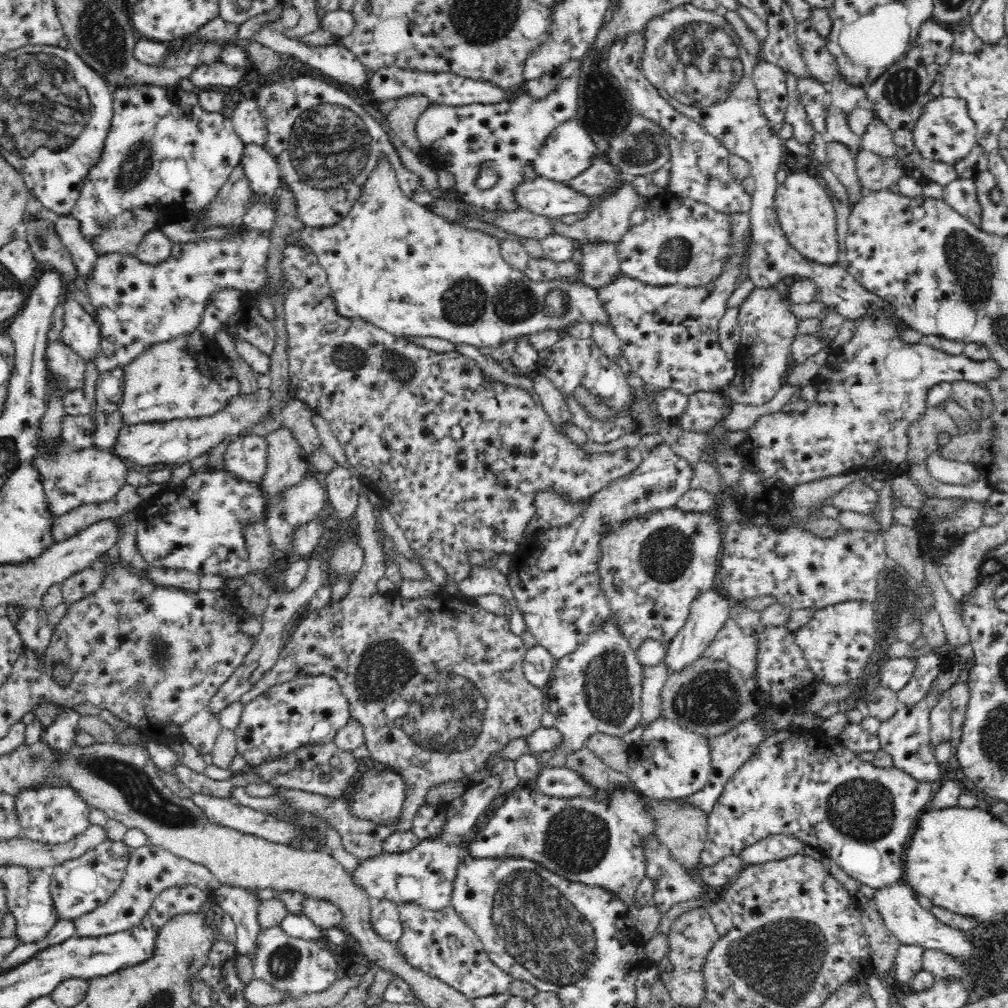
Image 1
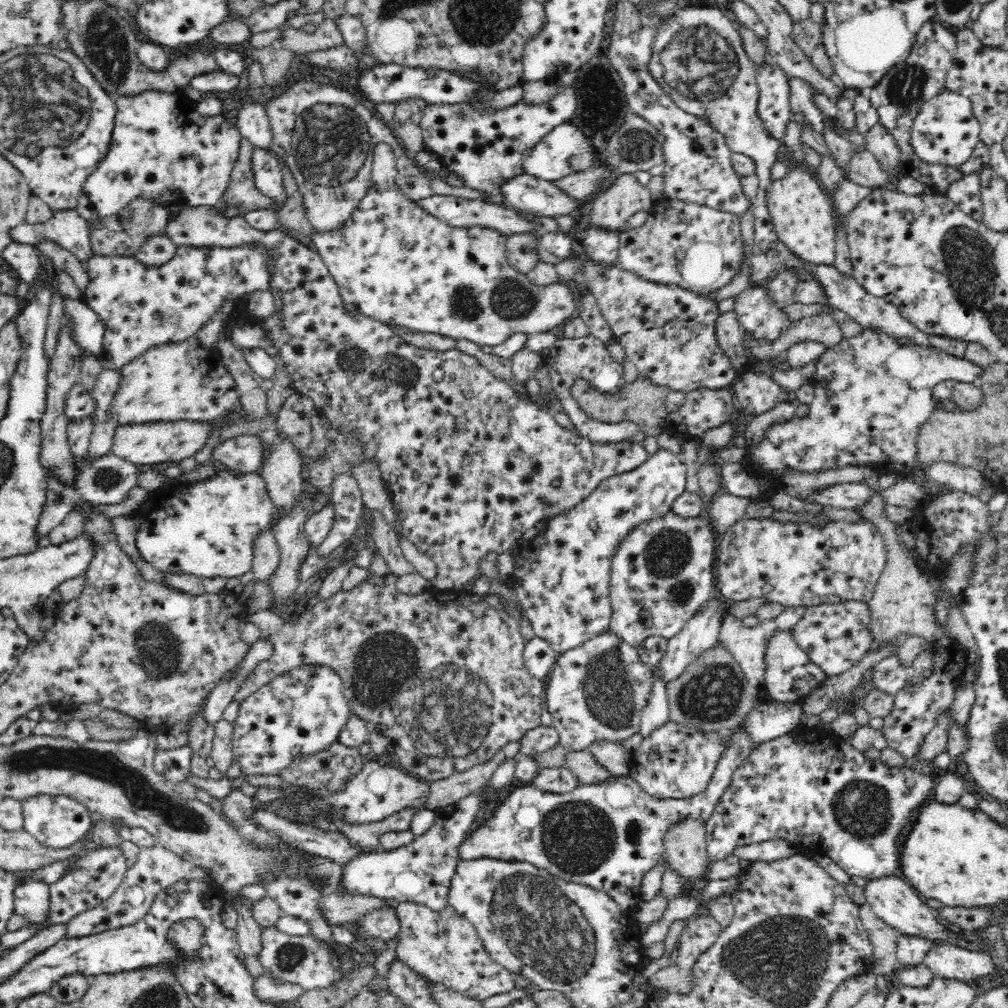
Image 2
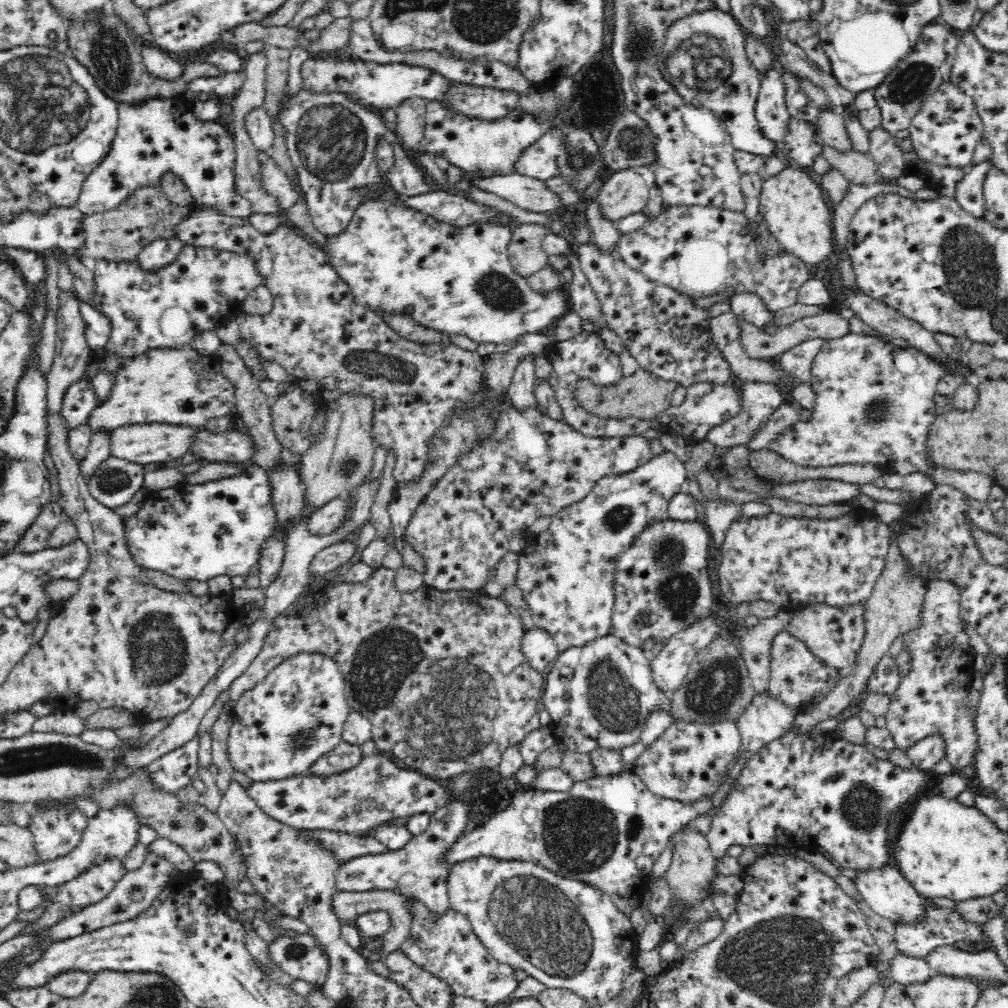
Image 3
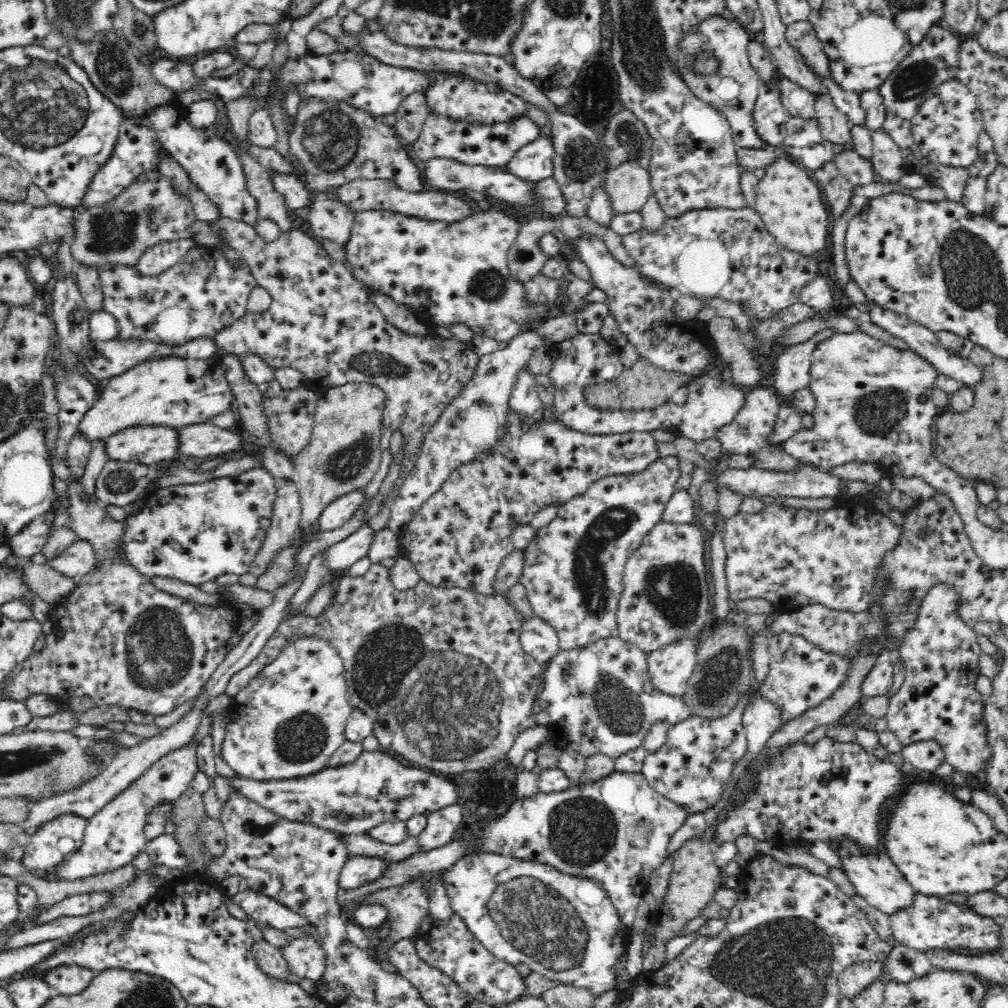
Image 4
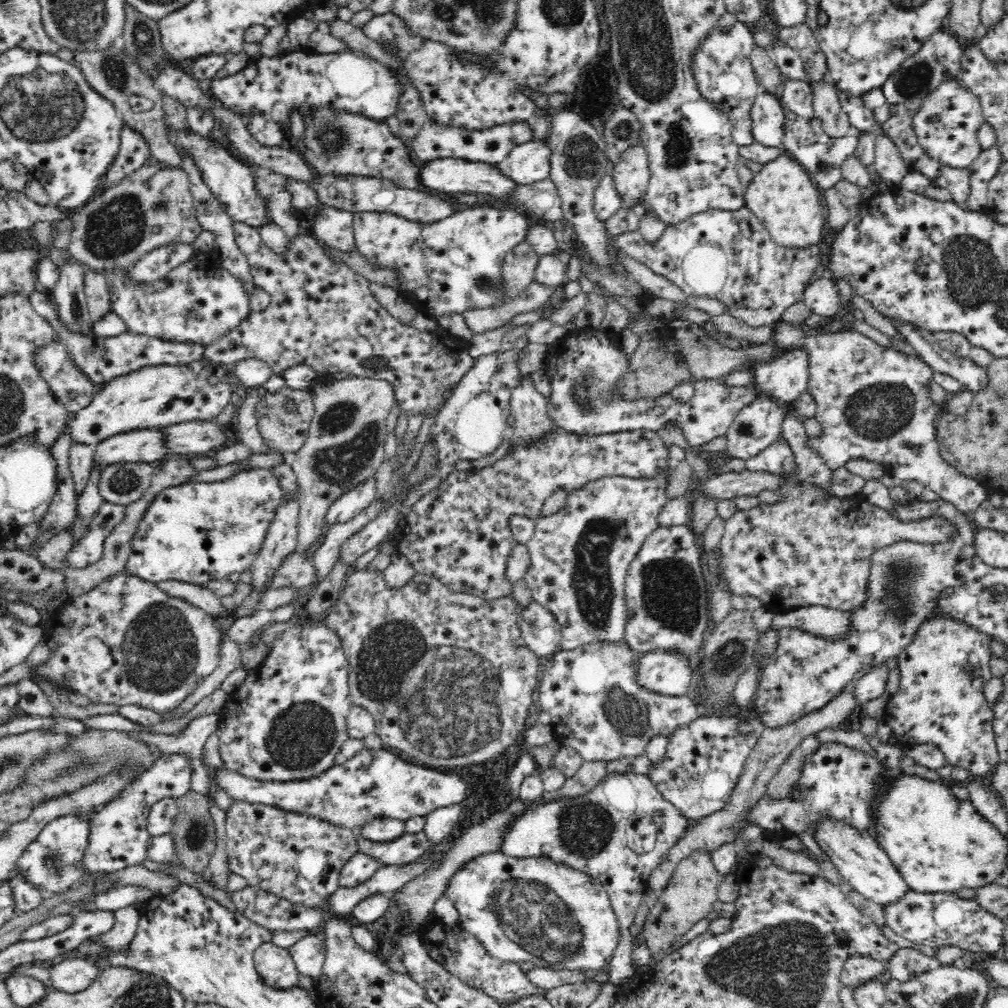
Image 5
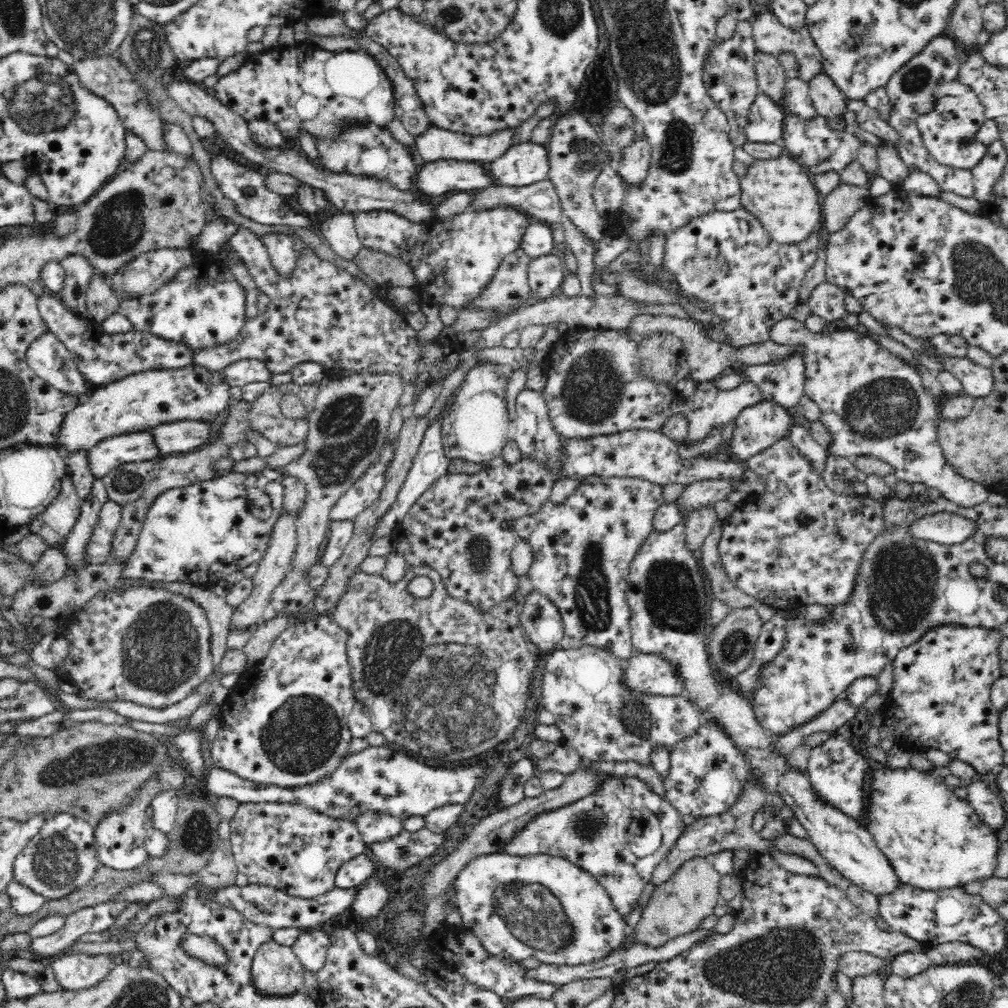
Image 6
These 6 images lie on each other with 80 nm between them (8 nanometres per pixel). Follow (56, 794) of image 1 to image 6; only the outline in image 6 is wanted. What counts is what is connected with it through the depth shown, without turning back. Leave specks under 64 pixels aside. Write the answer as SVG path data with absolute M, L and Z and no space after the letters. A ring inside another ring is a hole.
M56 813L45 820L37 836L32 837L17 855L13 864L13 879L36 894L56 899L88 884L98 867L98 859L94 855L94 827L70 813Z

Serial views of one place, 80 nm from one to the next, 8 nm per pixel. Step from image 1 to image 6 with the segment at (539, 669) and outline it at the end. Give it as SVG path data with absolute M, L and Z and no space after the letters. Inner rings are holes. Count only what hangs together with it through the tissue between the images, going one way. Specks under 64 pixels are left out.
M536 591L520 602L519 626L531 647L541 654L558 648L564 630L558 608Z

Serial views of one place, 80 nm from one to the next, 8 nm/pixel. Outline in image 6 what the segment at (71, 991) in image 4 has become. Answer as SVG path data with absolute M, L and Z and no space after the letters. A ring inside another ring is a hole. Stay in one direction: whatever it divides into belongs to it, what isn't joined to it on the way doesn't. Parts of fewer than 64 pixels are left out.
M70 953L52 958L48 966L62 991L84 991L99 984L115 964L108 955Z

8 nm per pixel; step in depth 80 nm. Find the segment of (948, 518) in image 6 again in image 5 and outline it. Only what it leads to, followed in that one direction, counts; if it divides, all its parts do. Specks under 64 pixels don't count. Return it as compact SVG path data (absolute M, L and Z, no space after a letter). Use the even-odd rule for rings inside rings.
M784 437L768 445L762 452L746 461L749 474L777 475L790 478L797 468L794 450ZM790 483L788 488L780 492L780 496L784 497L780 504L761 503L752 510L739 510L725 520L719 551L722 575L732 595L758 598L764 603L764 608L775 614L817 605L853 613L864 608L866 600L870 598L867 588L871 558L879 548L892 546L902 540L939 544L952 539L955 534L951 522L940 517L926 517L920 522L906 523L868 501L857 505L852 497L848 500L836 497L826 502L825 494L814 486L805 488Z

